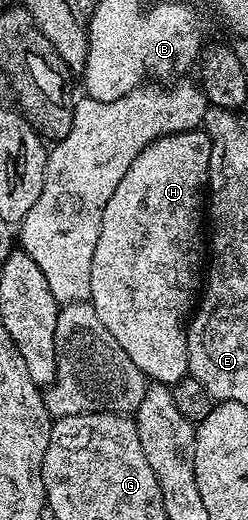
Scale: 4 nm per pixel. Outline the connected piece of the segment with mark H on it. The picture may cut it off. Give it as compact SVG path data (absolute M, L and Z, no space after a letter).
M201 128L192 129L189 133L173 133L167 137L157 137L151 145L144 147L144 151L136 155L132 167L128 167L128 175L124 175L124 179L120 179L119 185L116 186L116 191L112 191L112 199L108 199L108 207L104 207L104 215L100 223L100 239L96 239L96 255L92 255L89 304L93 305L96 315L100 315L100 323L104 323L108 331L112 331L112 339L116 339L116 343L120 343L120 347L128 351L128 359L132 359L132 363L140 367L140 371L146 378L159 385L173 387L188 373L186 320L191 312L192 302L199 292L200 278L204 273L204 186L207 184L209 175L210 155L212 155L210 137Z

